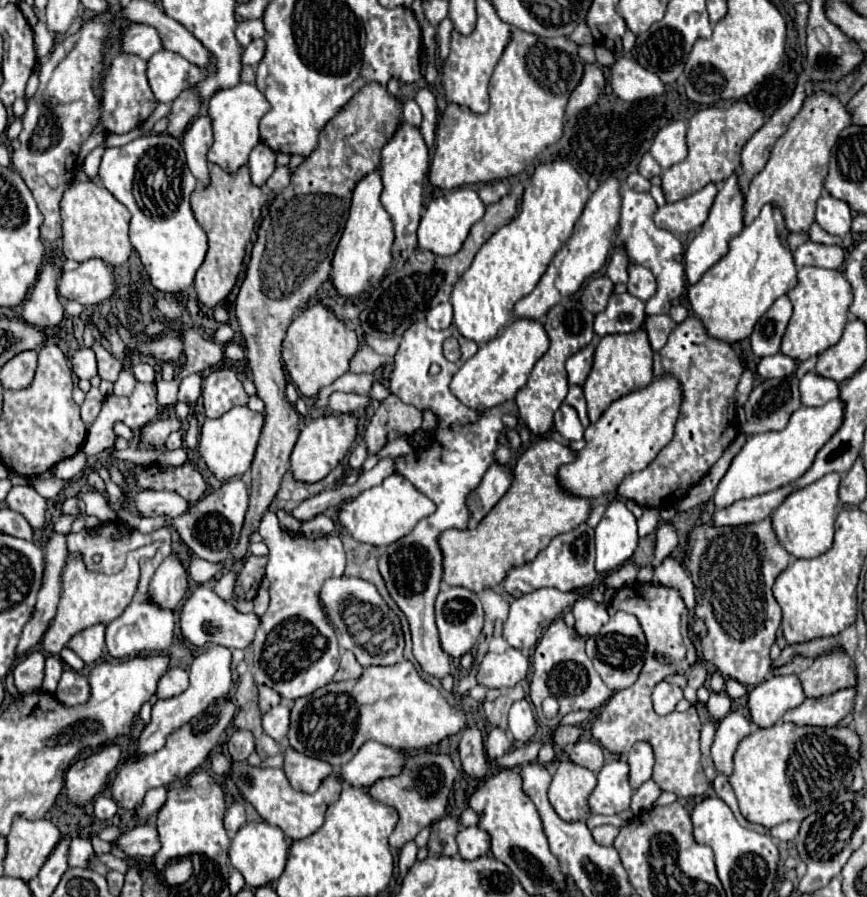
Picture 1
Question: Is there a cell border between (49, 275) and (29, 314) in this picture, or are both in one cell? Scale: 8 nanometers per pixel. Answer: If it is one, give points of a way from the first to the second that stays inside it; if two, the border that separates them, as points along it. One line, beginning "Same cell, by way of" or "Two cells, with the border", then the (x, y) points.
Same cell, by way of (41, 296)

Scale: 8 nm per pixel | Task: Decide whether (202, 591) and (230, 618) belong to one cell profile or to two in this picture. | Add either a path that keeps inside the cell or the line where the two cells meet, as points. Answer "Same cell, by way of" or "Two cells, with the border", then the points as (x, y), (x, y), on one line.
Same cell, by way of (218, 607)

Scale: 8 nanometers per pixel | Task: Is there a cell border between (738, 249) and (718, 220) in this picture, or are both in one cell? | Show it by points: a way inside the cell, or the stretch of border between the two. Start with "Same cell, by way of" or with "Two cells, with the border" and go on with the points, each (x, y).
Two cells, with the border (687, 285), (699, 282), (705, 275), (705, 272), (725, 256), (729, 251), (731, 238), (737, 236), (744, 225)

